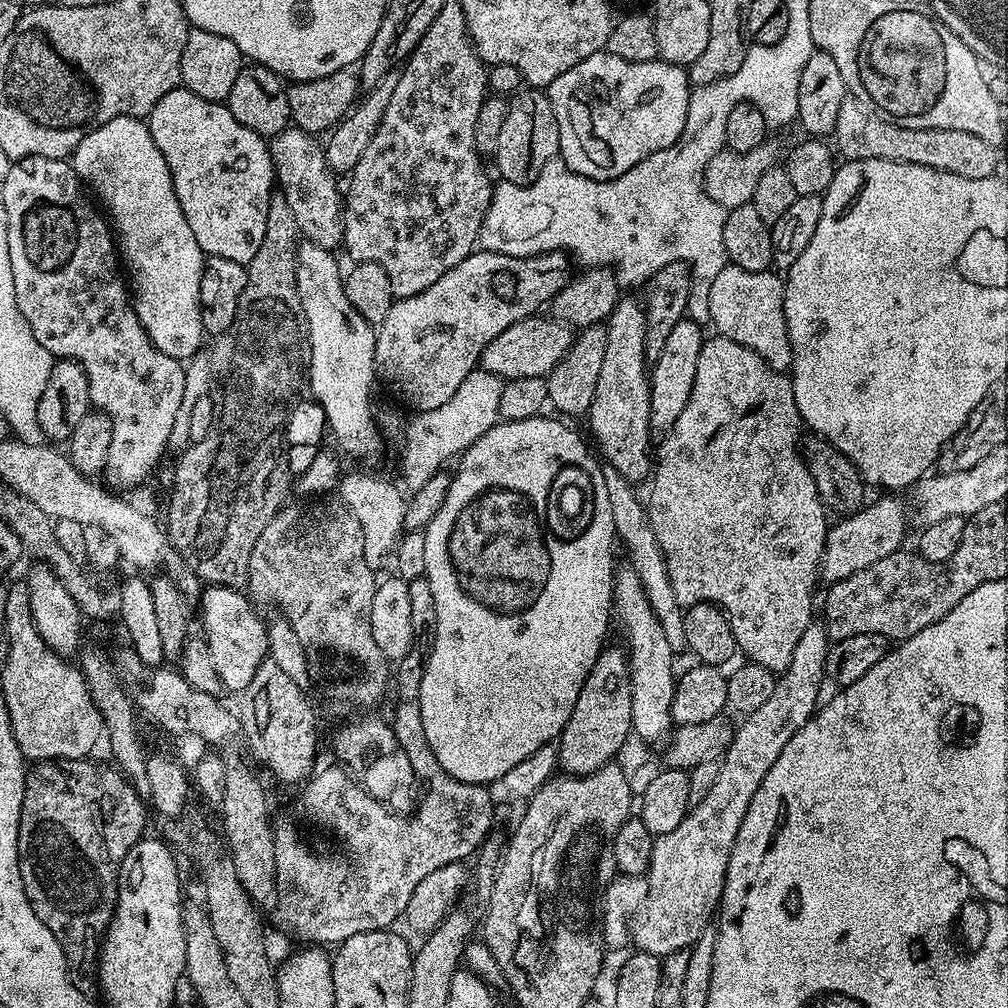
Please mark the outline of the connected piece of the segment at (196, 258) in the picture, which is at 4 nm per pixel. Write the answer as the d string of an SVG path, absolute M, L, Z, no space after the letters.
M116 116L78 142L72 151L70 163L81 181L96 191L95 199L100 199L108 207L107 215L114 229L119 259L126 269L130 296L150 342L154 342L162 354L170 354L170 358L188 362L199 350L200 343L206 340L200 313L200 283L206 253L198 246L198 238L194 238L194 230L190 230L186 214L182 214L182 206L170 178L170 166L166 166L166 158L162 150L158 150L147 123L135 116Z

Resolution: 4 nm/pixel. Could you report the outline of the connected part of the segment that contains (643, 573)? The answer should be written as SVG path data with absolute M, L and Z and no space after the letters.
M608 463L601 465L603 482L606 485L607 497L610 500L611 517L614 518L614 526L617 539L626 546L628 552L628 564L638 574L642 582L643 589L646 590L647 600L651 609L654 610L655 617L662 625L662 630L666 635L674 652L685 649L685 622L682 606L674 597L673 587L670 586L668 567L661 547L658 546L657 536L653 532L652 524L649 522L647 509L636 498L631 481L618 474L618 470Z

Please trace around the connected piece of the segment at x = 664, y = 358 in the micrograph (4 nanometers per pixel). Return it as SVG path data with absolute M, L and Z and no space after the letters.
M685 318L674 326L673 332L666 338L666 346L662 346L662 354L650 368L650 429L660 434L670 430L674 422L678 422L678 414L690 402L690 390L694 390L694 373L698 371L698 354L706 339L701 325L691 318Z

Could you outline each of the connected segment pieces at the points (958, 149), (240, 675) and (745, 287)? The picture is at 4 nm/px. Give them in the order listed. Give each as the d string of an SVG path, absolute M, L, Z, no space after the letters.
M846 98L842 102L842 110L838 110L838 122L834 133L834 148L845 161L849 160L869 160L878 158L879 160L893 160L896 156L902 157L902 162L907 164L921 164L936 168L940 172L958 174L962 178L990 178L997 175L996 152L997 149L990 142L982 142L974 134L966 134L966 130L938 130L937 128L907 128L891 124L885 120L866 111L857 100Z
M208 586L203 589L202 599L199 601L200 612L204 615L202 639L208 643L214 670L218 670L218 678L222 678L225 689L236 694L244 693L246 686L250 686L250 678L254 678L258 666L268 656L267 623L263 619L260 621L253 601L247 595L240 595L234 588Z
M726 266L718 274L718 278L714 278L714 282L710 286L710 324L719 335L730 338L734 342L738 342L742 346L746 346L750 350L754 350L754 354L758 354L758 358L762 358L776 372L787 373L792 366L792 347L790 346L790 334L788 333L788 323L786 322L786 314L784 313L784 280L776 277L775 271L751 272L750 270L742 270L735 266Z

